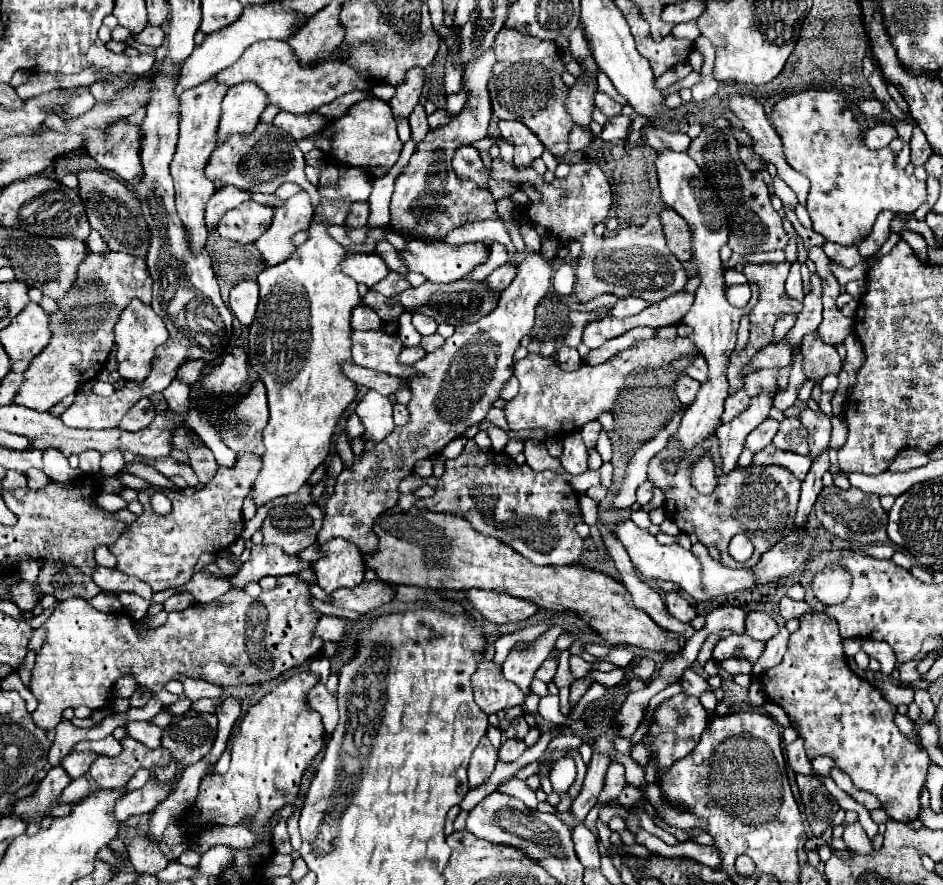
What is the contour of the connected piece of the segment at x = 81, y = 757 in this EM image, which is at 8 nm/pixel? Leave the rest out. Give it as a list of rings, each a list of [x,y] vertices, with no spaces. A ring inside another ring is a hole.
[[[73,750],[63,758],[61,766],[71,778],[79,778],[79,776],[87,774],[87,770],[89,770],[89,766],[91,766],[91,762],[95,758],[97,758],[97,754],[93,754],[93,752],[77,752],[77,750]]]

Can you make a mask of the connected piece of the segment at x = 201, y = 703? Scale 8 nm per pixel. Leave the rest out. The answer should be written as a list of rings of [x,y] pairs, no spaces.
[[[207,699],[205,700],[197,700],[197,702],[193,702],[193,710],[197,710],[198,713],[210,713],[215,714],[215,706],[219,706],[221,704],[222,699]]]

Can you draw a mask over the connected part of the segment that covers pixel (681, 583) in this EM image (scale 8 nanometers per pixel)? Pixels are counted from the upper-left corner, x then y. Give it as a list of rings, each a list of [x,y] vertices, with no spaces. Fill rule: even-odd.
[[[631,520],[619,522],[615,536],[623,542],[633,566],[645,576],[645,578],[657,578],[657,580],[669,580],[673,584],[677,584],[679,588],[683,588],[693,600],[697,602],[705,602],[711,600],[709,594],[705,594],[703,586],[701,586],[701,562],[697,562],[697,556],[691,550],[681,548],[679,544],[669,544],[669,546],[661,546],[655,536],[651,536],[647,530],[641,530],[639,526],[635,526]]]

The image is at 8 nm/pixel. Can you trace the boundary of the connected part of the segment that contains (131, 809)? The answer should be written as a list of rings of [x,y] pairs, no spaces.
[[[149,780],[143,788],[133,790],[129,794],[125,794],[121,800],[117,800],[113,806],[113,816],[119,822],[125,822],[131,816],[147,814],[155,808],[155,804],[159,804],[161,800],[165,800],[169,796],[171,788],[173,788],[173,784]]]

